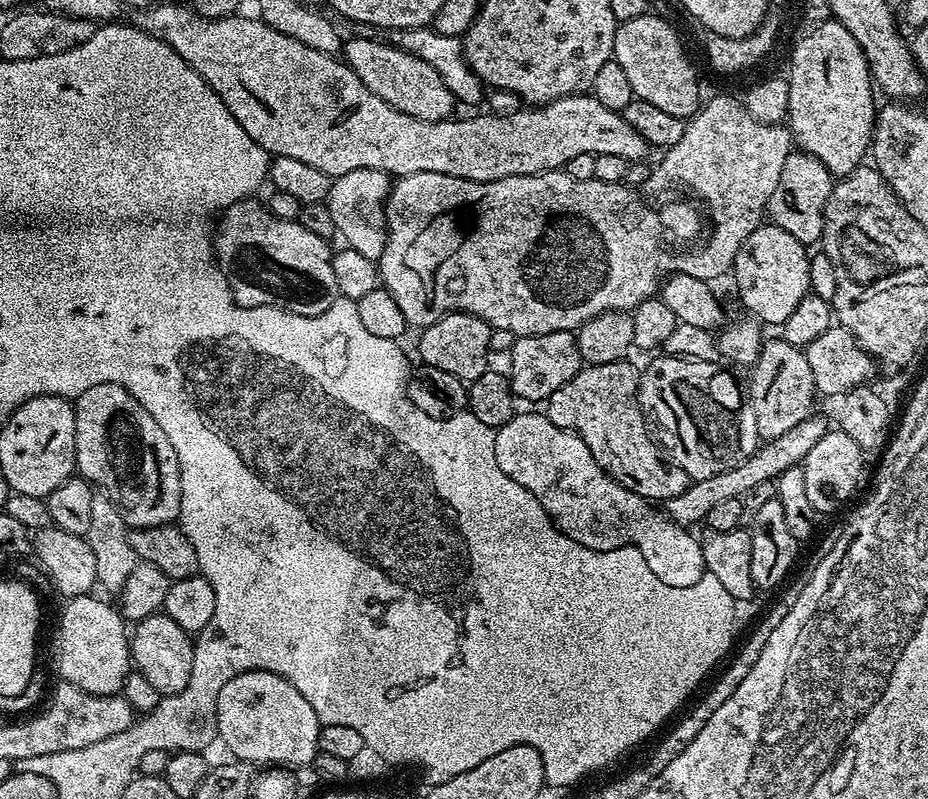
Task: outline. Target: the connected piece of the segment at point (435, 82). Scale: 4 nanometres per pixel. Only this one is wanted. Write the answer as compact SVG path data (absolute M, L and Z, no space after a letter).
M348 38L343 41L342 56L352 72L358 74L358 78L370 91L378 94L382 102L394 106L394 110L402 114L410 114L410 118L418 118L422 122L447 120L453 115L452 107L457 107L456 97L452 95L446 82L442 82L438 70L395 44L389 44L380 38Z

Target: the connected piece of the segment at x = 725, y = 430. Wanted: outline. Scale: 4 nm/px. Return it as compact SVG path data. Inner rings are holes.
M663 354L657 355L649 362L645 368L639 373L640 377L640 391L638 393L640 398L640 409L644 415L644 422L649 429L654 433L654 439L661 448L664 449L668 459L672 460L678 466L682 466L682 470L686 470L689 481L701 480L702 478L710 478L714 474L718 474L722 470L730 470L734 466L742 463L747 456L752 456L756 453L758 447L758 437L756 435L756 427L754 426L754 414L751 408L746 406L746 396L740 388L736 385L736 380L728 372L723 372L720 369L719 363L711 364L710 362L698 362L697 360L687 360L681 356L666 356Z

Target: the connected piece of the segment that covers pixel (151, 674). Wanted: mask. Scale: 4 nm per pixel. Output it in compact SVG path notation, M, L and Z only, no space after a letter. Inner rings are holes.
M157 610L151 616L135 621L130 632L130 660L138 671L144 675L144 680L160 692L161 697L173 696L182 690L190 682L190 670L194 670L194 640L174 618L164 615L163 611Z

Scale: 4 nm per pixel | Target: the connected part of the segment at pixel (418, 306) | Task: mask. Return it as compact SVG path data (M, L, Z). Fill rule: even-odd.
M716 96L712 101L705 103L694 116L691 117L684 125L684 133L679 142L674 142L672 148L667 149L663 153L664 156L660 160L660 165L656 164L652 169L652 173L646 181L635 186L623 184L607 184L595 178L590 180L579 180L574 178L567 170L557 170L554 172L539 172L533 176L511 176L510 178L502 178L501 180L491 180L490 182L482 182L479 184L476 180L463 180L457 176L447 176L446 174L430 174L423 172L422 174L410 174L409 176L401 176L391 185L391 192L387 197L387 224L388 224L388 242L385 244L385 250L381 254L378 261L378 271L380 273L380 284L388 289L388 293L398 302L398 308L402 310L402 318L406 318L406 322L413 329L423 330L430 327L434 322L438 322L442 317L447 316L450 312L471 312L472 315L482 318L494 330L500 328L504 332L512 332L513 337L517 336L537 336L538 334L554 334L555 332L571 332L580 328L587 320L594 319L596 315L602 315L604 312L625 312L636 308L643 300L651 300L657 295L658 289L661 287L662 281L669 276L677 276L678 274L690 274L690 278L698 278L699 280L707 280L716 282L719 276L724 276L733 271L736 255L742 246L742 242L746 242L746 238L750 238L750 234L762 223L771 195L774 194L774 188L778 186L782 173L782 166L786 163L786 158L793 151L794 144L792 133L783 123L779 124L763 124L755 120L743 106L739 99L731 100L728 96Z

